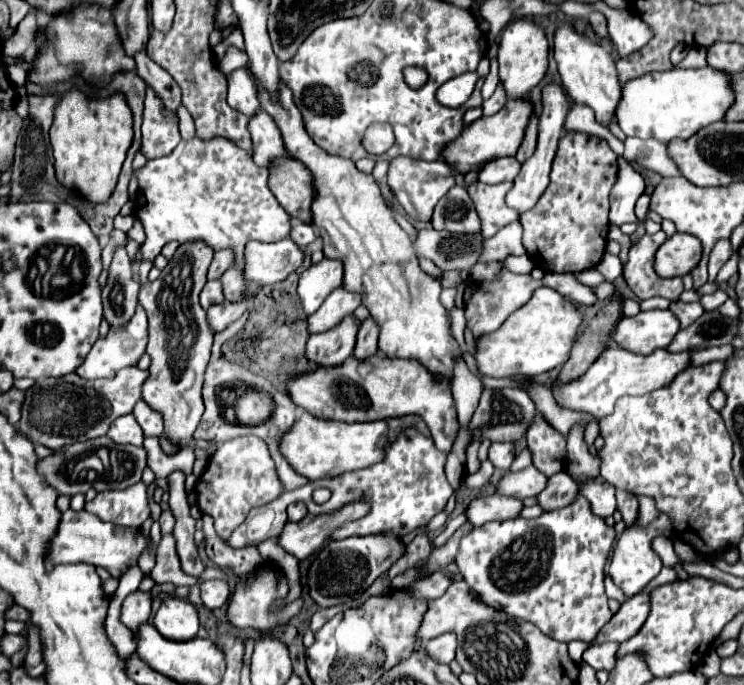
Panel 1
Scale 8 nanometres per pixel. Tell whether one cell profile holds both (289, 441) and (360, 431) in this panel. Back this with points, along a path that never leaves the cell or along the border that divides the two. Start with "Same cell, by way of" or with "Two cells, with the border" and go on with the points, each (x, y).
Same cell, by way of (348, 436)

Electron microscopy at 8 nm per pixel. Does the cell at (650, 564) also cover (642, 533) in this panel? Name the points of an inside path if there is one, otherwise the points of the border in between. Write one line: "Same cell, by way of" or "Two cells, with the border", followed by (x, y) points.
Same cell, by way of (641, 551)

